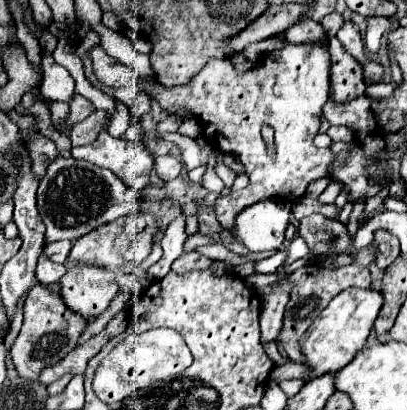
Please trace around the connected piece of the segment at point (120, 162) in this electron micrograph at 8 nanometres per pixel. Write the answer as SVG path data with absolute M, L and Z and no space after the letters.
M107 128L101 130L93 144L73 148L73 158L111 170L137 192L149 184L153 170L153 154L143 142L135 144L125 138L113 138Z

